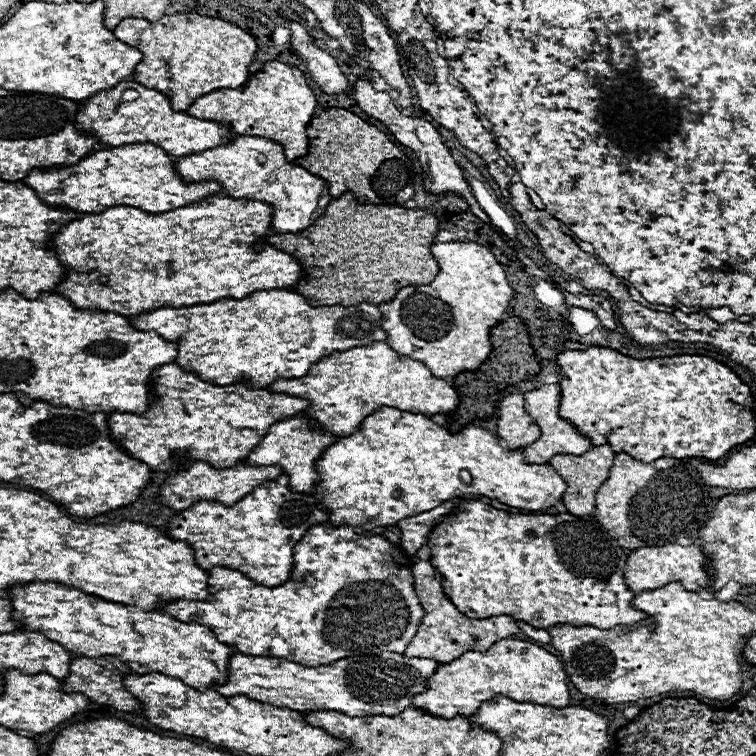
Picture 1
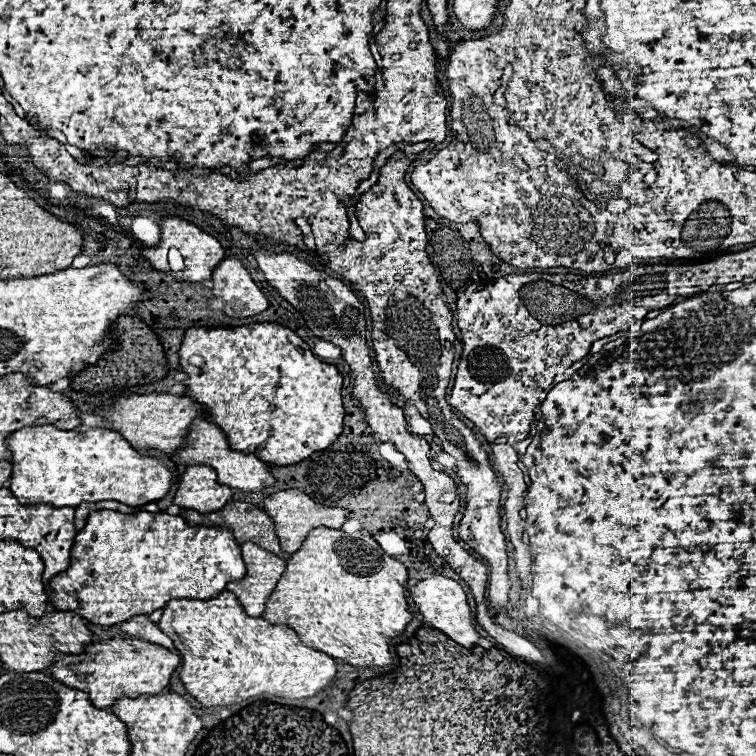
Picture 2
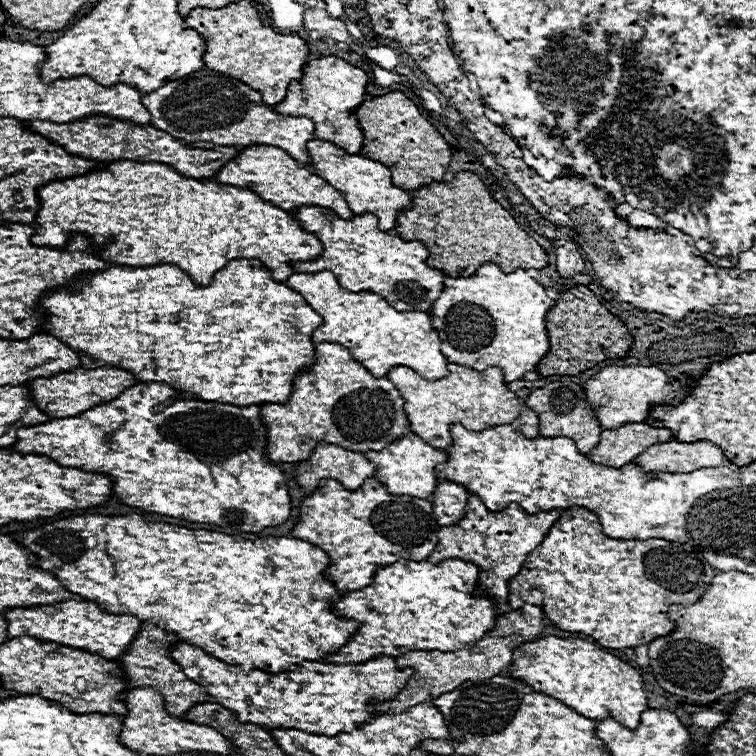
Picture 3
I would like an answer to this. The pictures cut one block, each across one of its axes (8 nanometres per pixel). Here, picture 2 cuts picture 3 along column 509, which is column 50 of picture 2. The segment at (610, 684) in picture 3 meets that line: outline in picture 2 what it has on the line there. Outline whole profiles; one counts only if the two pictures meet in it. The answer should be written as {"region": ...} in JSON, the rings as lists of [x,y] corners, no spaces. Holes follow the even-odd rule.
{"region":[[[128,638],[128,640],[108,640],[90,644],[84,648],[84,654],[62,654],[52,664],[50,674],[62,682],[64,686],[78,688],[88,692],[90,700],[98,708],[110,708],[118,698],[138,698],[140,694],[160,694],[168,682],[176,666],[180,664],[180,656],[146,640]]]}

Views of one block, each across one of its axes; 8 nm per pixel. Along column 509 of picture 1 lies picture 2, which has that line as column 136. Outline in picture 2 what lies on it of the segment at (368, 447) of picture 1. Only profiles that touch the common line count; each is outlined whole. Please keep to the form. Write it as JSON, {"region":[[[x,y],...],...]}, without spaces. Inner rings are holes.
{"region":[[[34,426],[22,428],[14,432],[6,440],[12,450],[12,480],[10,492],[22,500],[22,504],[52,504],[56,508],[76,508],[82,502],[102,502],[116,500],[126,506],[142,506],[148,502],[156,502],[166,496],[172,484],[170,468],[154,456],[148,456],[130,446],[118,432],[106,428],[88,428],[78,426],[76,430],[56,430],[54,426]]]}

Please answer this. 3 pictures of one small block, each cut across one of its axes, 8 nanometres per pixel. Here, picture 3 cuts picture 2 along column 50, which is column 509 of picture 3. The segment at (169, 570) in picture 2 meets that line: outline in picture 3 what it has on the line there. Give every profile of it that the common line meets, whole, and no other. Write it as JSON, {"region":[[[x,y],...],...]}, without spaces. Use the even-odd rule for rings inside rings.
{"region":[[[572,506],[560,514],[548,530],[544,542],[526,558],[522,570],[508,580],[508,604],[516,610],[526,602],[540,606],[552,624],[566,632],[584,632],[606,648],[636,648],[654,638],[666,636],[674,624],[666,618],[668,606],[692,604],[710,586],[716,570],[698,554],[688,552],[678,542],[662,538],[648,540],[616,540],[608,538],[598,522],[598,516],[586,508]]]}

